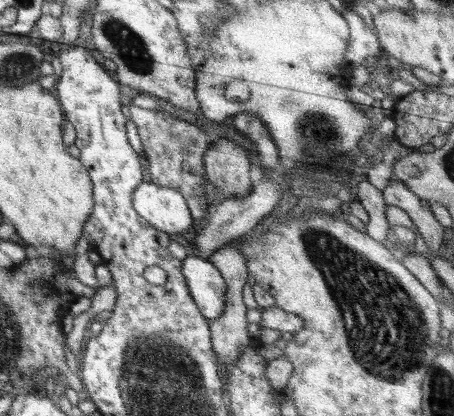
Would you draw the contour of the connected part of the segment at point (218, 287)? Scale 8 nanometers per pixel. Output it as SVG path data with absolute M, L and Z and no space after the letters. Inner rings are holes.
M187 255L182 261L181 274L199 312L207 320L219 318L226 305L227 290L219 270L206 258Z

